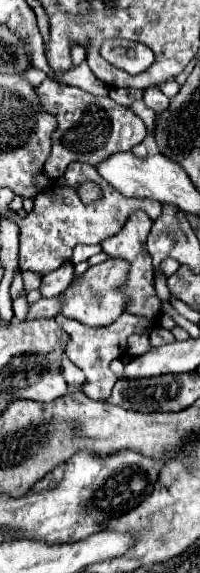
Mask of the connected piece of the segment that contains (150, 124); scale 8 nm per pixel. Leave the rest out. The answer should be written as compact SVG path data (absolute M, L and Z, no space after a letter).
M134 101L134 103L132 103L132 111L134 111L142 121L144 121L148 133L152 133L152 131L154 131L154 119L156 119L154 111L148 109L148 107L144 105L144 101Z

